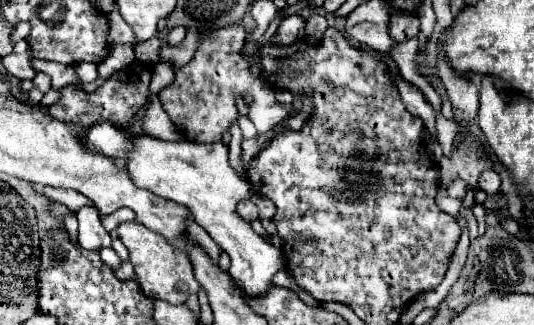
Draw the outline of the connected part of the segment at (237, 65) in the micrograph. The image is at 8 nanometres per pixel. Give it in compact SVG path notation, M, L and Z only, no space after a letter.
M239 24L227 28L203 30L199 34L199 46L189 64L175 70L175 80L159 92L163 110L169 114L171 122L177 126L181 136L191 142L215 142L223 138L223 132L231 130L231 124L237 124L241 114L237 108L237 98L245 102L245 96L251 96L247 104L247 118L263 132L269 132L279 120L293 112L293 106L283 106L275 100L275 90L261 78L251 72L251 66L241 58L241 48L247 40L247 30Z

